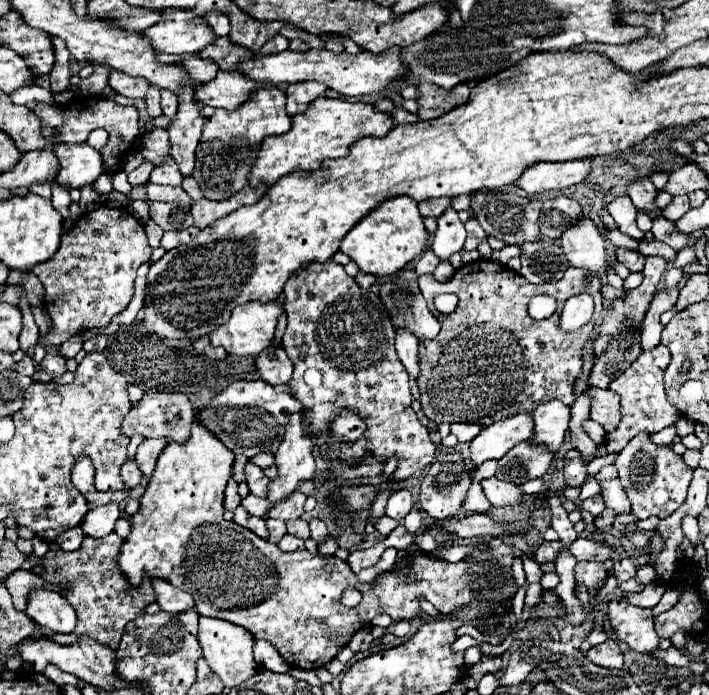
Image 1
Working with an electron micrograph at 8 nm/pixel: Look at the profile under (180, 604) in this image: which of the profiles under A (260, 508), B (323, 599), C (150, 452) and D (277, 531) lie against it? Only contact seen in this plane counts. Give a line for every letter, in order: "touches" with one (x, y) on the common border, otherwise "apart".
A: apart
B: touches (177, 587)
C: apart
D: apart

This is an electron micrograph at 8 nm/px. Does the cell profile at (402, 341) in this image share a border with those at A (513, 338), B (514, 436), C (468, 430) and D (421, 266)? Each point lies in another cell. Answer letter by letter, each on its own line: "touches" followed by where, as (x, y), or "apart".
A: touches (418, 362)
B: apart
C: apart
D: apart

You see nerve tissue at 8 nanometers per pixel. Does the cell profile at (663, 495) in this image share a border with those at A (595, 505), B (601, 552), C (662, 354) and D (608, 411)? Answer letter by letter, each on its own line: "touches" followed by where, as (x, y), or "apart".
A: apart
B: apart
C: touches (634, 437)
D: apart

